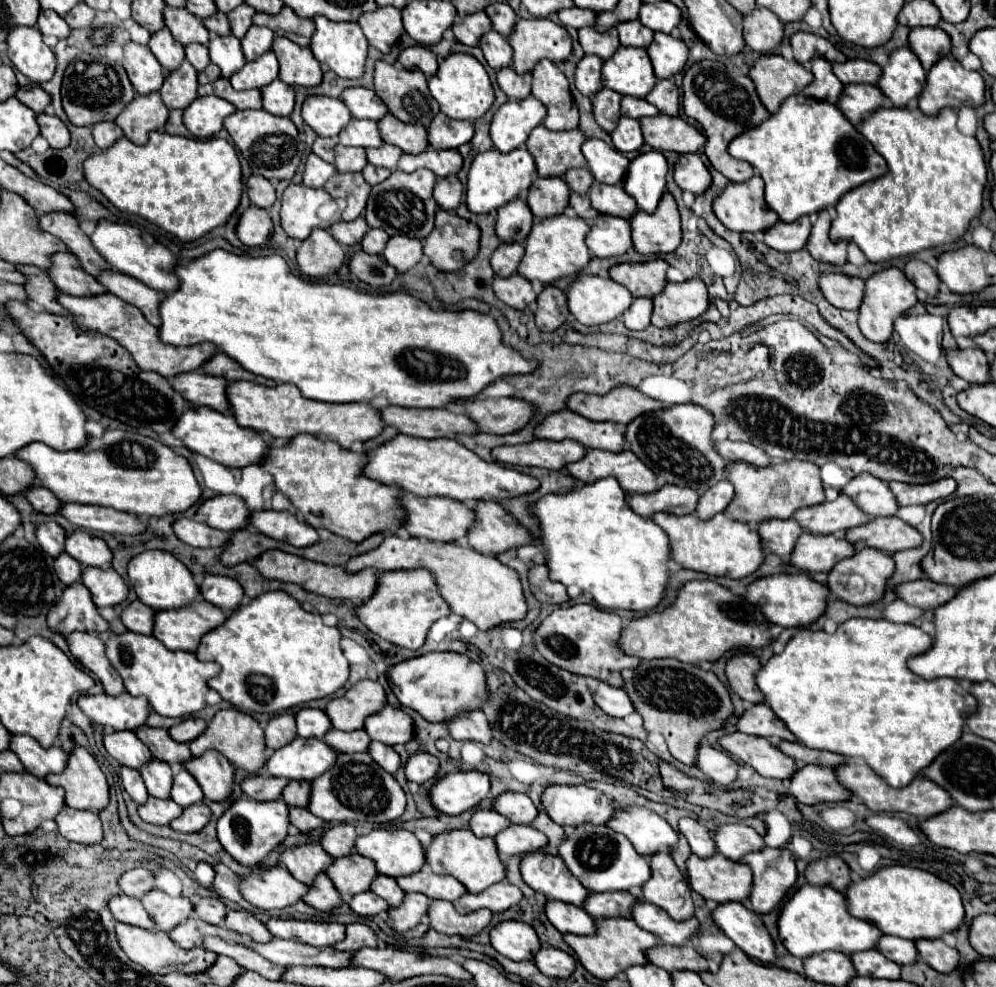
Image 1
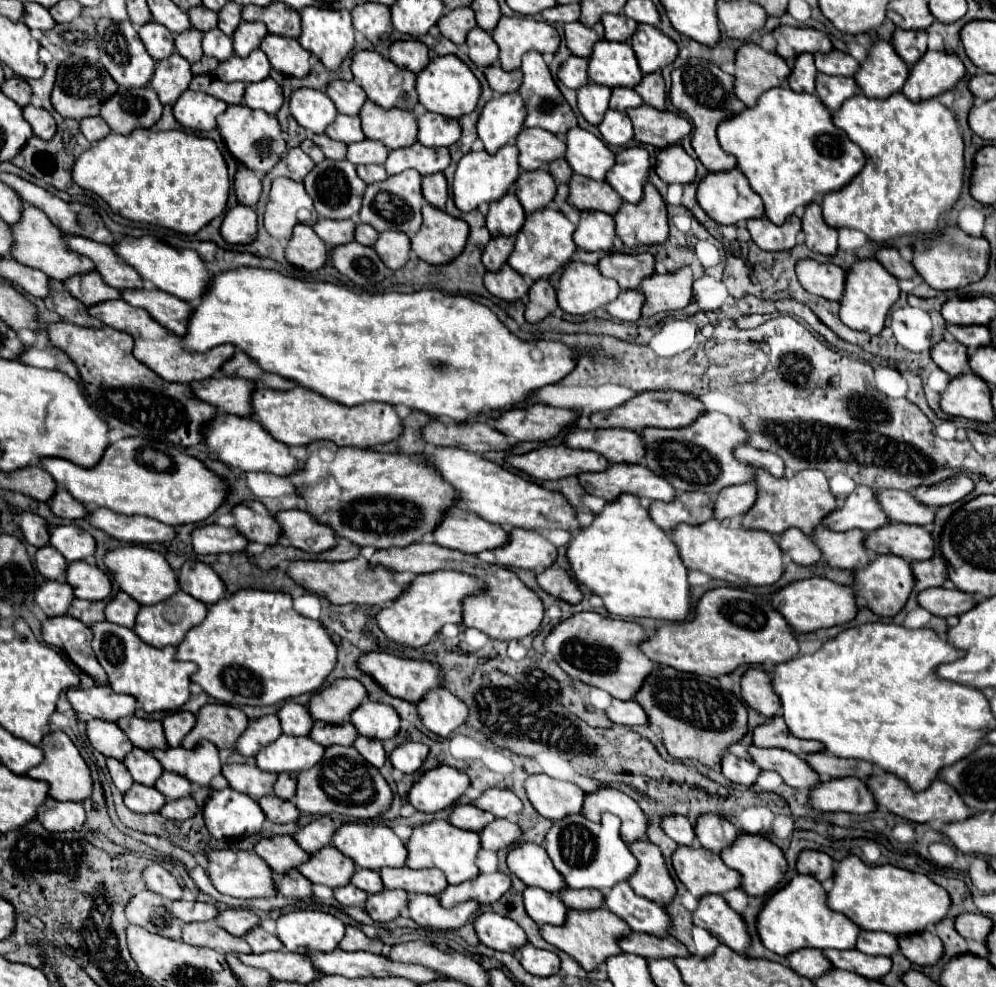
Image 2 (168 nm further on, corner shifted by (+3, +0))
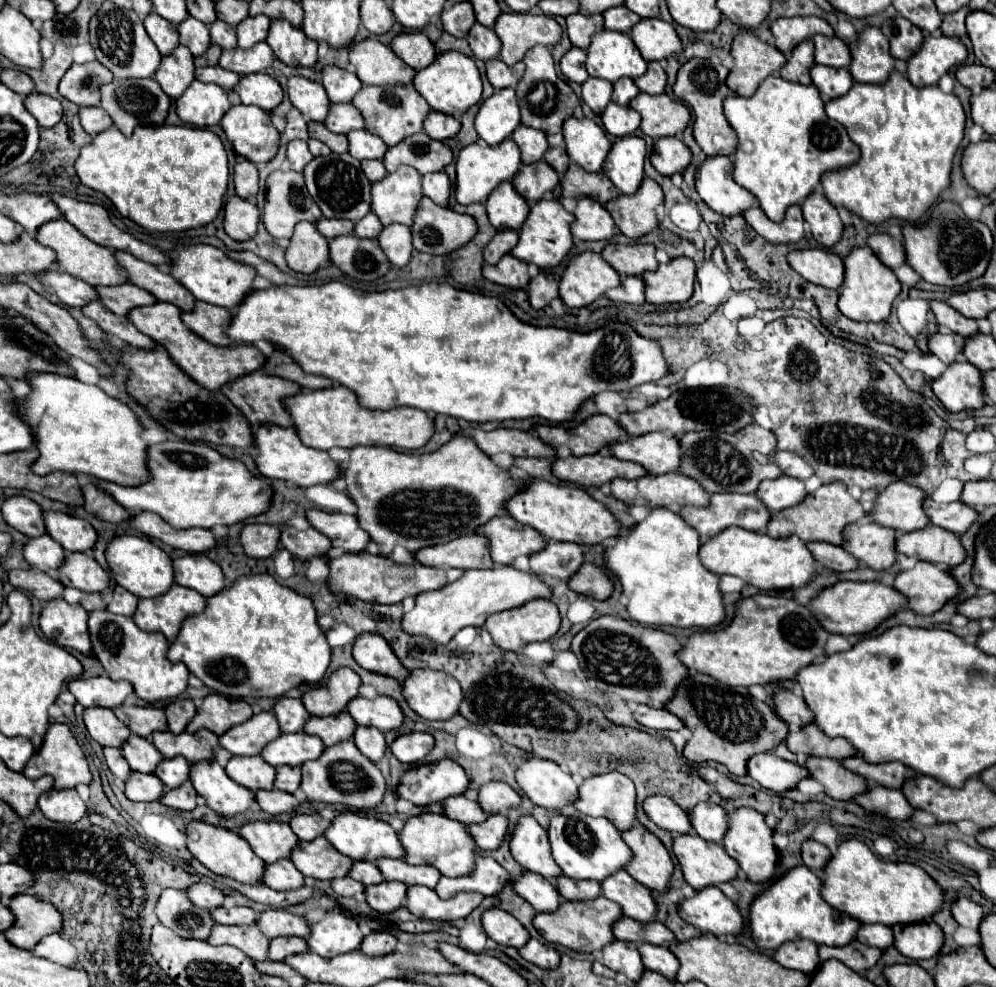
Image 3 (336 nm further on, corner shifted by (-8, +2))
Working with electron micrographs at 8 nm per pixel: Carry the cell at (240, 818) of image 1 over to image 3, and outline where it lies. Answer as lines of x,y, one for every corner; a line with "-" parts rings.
217,762
193,766
191,784
219,816
239,816
253,810
253,792
233,782

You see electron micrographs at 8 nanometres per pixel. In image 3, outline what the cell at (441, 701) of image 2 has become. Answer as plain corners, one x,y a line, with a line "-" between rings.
411,670
403,682
403,696
425,720
449,720
459,714
463,692
459,682
433,670

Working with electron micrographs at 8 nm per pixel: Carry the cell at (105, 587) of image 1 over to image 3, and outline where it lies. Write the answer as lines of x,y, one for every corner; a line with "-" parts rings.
83,552
67,554
63,566
59,568
59,580
67,588
83,592
103,592
111,582
109,574
97,564
97,560

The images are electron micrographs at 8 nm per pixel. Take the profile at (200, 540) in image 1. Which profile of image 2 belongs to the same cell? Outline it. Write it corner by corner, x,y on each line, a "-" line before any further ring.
218,524
202,526
192,532
192,544
196,554
220,554
220,552
244,552
248,540
236,532
236,528
224,528

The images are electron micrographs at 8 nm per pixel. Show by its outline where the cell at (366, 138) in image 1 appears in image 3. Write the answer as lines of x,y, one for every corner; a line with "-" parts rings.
331,104
331,112
325,120
331,132
347,134
351,130
365,130
365,120
353,104

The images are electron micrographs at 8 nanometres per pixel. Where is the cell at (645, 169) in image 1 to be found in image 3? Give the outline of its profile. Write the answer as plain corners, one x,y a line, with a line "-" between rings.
619,138
603,164
603,172
609,176
609,180
613,180
621,194
635,194
645,178
645,156
647,144
643,138

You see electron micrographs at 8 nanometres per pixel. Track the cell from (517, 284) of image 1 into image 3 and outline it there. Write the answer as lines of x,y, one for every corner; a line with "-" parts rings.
503,256
499,260
499,264
495,264
495,266
485,264
483,276
495,284
515,288
515,290
527,288
529,280
531,280
529,272
527,272
527,264
517,260
515,256

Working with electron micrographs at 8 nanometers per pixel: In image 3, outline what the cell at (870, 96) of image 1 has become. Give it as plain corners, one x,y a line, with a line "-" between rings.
815,64
811,68
811,80
813,80
813,86
817,86
823,100
833,100
837,96
845,96
851,90
851,86
855,84
855,80
847,68
839,70
839,68
821,66
821,64

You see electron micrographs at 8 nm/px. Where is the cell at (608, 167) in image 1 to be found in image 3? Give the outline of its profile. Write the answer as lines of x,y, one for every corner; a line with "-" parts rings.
567,120
563,128
567,154
569,158
585,168
587,172
601,172
605,156
611,150
611,142
607,140
603,128
599,128
593,120

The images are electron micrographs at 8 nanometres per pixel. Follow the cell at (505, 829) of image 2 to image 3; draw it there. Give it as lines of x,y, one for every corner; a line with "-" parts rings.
493,814
485,822
469,826
469,832
481,850
497,850
509,832
509,820
507,816

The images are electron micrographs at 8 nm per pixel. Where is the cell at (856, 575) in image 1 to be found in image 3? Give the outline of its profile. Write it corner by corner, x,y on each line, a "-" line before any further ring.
921,560
911,570
901,570
893,586
907,598
907,606
915,614
933,614
959,592
945,568

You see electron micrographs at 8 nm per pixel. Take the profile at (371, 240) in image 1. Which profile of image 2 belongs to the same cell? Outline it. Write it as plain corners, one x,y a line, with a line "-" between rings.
356,224
356,232
354,232
354,240
356,242
360,242
364,246
372,246
376,242
376,238
378,238
378,232
372,226

